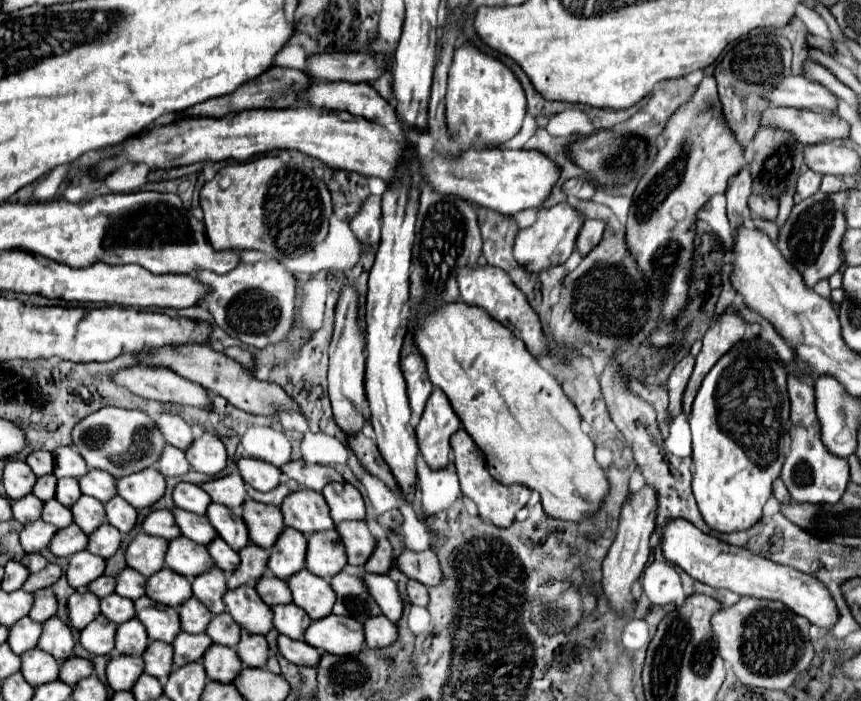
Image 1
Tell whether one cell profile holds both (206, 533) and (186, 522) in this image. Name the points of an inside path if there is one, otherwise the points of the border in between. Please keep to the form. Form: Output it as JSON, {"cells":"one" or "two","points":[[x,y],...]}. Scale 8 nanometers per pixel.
{"cells":"one","points":[[193,533]]}

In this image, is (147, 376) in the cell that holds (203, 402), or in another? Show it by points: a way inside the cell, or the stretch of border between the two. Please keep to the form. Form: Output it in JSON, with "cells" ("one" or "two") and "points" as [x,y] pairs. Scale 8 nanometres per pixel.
{"cells":"one","points":[[175,385]]}

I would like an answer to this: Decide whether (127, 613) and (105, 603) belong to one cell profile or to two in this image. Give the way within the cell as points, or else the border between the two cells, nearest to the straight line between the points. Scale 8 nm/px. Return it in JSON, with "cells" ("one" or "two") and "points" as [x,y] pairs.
{"cells":"one","points":[[112,614],[104,606]]}

